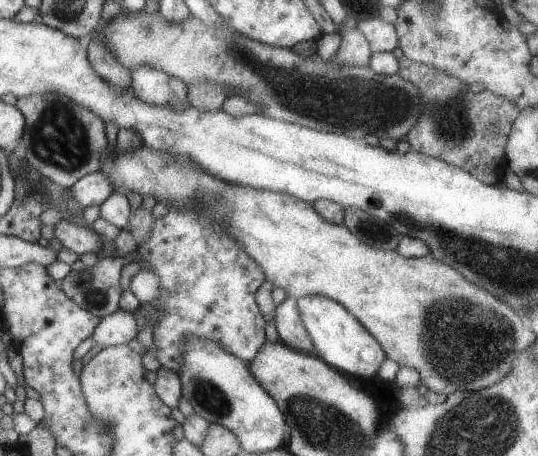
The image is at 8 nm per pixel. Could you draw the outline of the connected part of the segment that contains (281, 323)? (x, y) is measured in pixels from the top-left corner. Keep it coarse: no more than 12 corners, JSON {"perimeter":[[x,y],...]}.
{"perimeter":[[296,299],[277,306],[279,340],[306,354],[315,353],[299,318]]}

